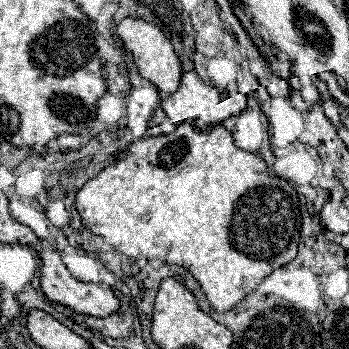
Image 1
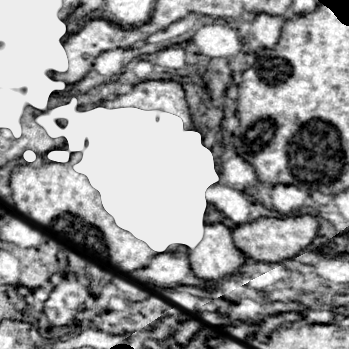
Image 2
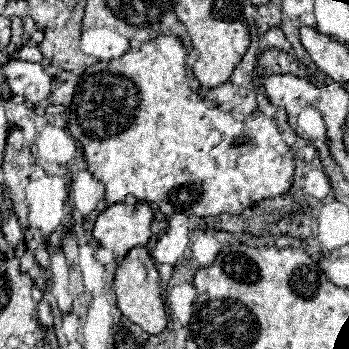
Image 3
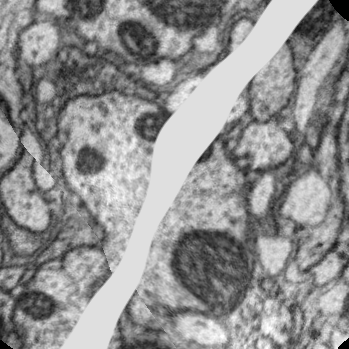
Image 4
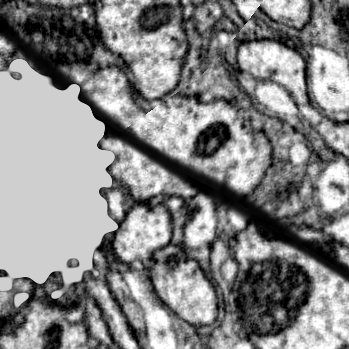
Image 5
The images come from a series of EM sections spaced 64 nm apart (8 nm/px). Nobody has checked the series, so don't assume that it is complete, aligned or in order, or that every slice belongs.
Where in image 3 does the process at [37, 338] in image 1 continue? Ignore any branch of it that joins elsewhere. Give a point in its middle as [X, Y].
[332, 56]

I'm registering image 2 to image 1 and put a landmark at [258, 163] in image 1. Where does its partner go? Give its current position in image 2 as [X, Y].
[132, 264]

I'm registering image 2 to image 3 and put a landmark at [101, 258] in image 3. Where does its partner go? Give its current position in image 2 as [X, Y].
[241, 277]

